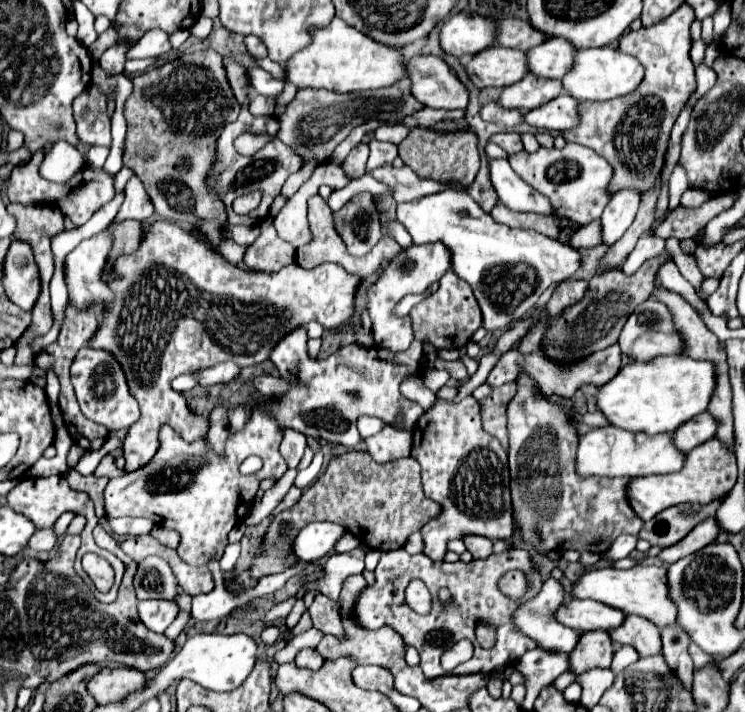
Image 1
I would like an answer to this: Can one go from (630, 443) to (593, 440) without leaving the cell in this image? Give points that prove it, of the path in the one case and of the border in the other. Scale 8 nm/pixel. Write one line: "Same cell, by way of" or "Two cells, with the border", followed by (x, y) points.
Same cell, by way of (624, 440), (611, 431)

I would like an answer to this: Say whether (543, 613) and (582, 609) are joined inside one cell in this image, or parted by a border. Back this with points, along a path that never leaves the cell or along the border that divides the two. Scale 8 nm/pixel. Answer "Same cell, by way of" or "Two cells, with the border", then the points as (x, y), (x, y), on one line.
Two cells, with the border (564, 603), (562, 606), (559, 606), (558, 610), (555, 610), (554, 617), (557, 619), (557, 622), (580, 631)

